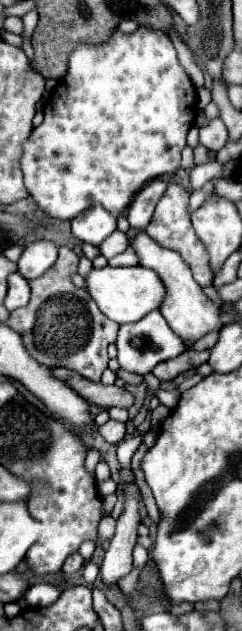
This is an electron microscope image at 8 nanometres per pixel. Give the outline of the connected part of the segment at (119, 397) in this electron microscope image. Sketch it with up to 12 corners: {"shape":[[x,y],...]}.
{"shape":[[58,367],[52,375],[64,381],[90,405],[130,409],[134,397],[116,385],[90,383]]}

